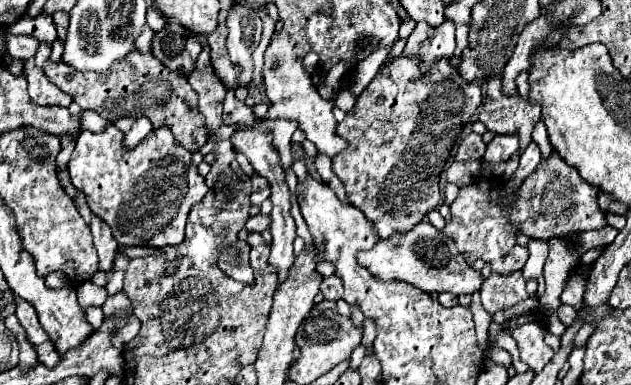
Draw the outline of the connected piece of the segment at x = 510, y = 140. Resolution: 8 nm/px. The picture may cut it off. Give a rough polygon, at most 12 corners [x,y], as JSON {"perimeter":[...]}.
{"perimeter":[[497,134],[483,162],[505,162],[517,152],[515,136]]}

